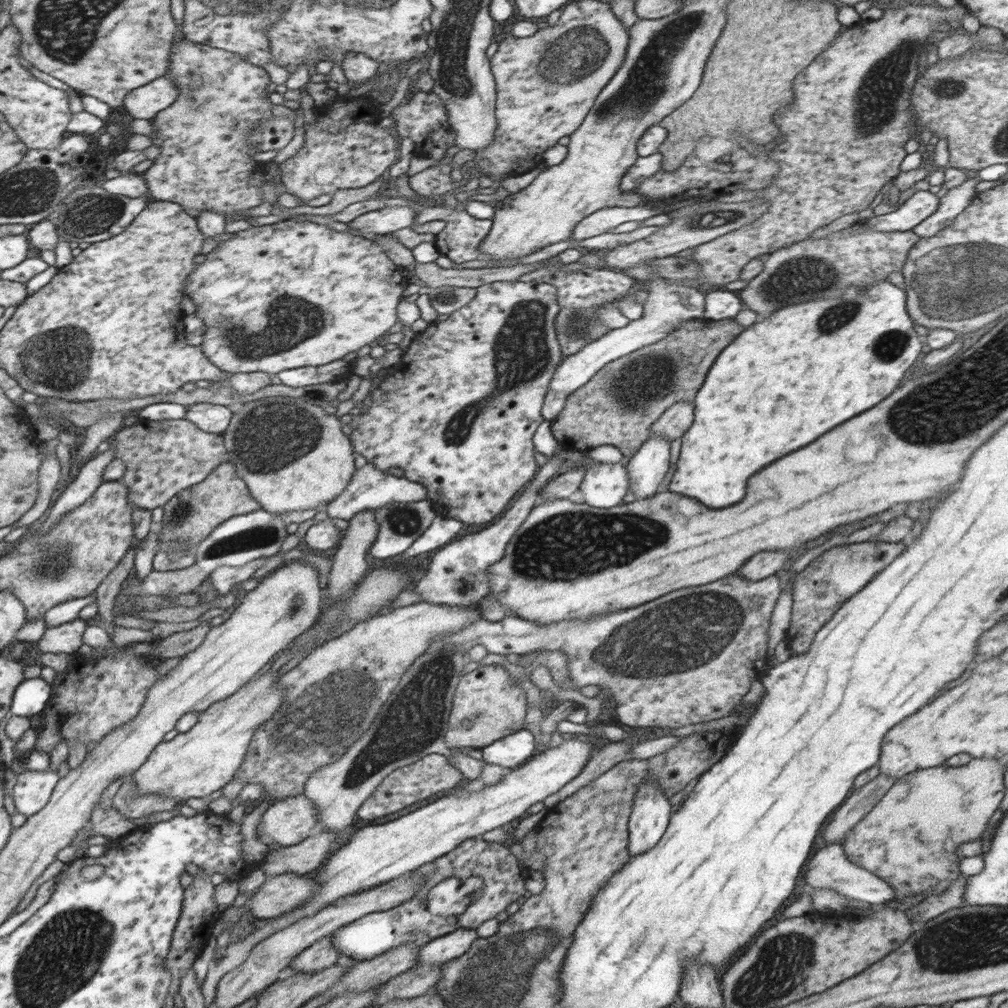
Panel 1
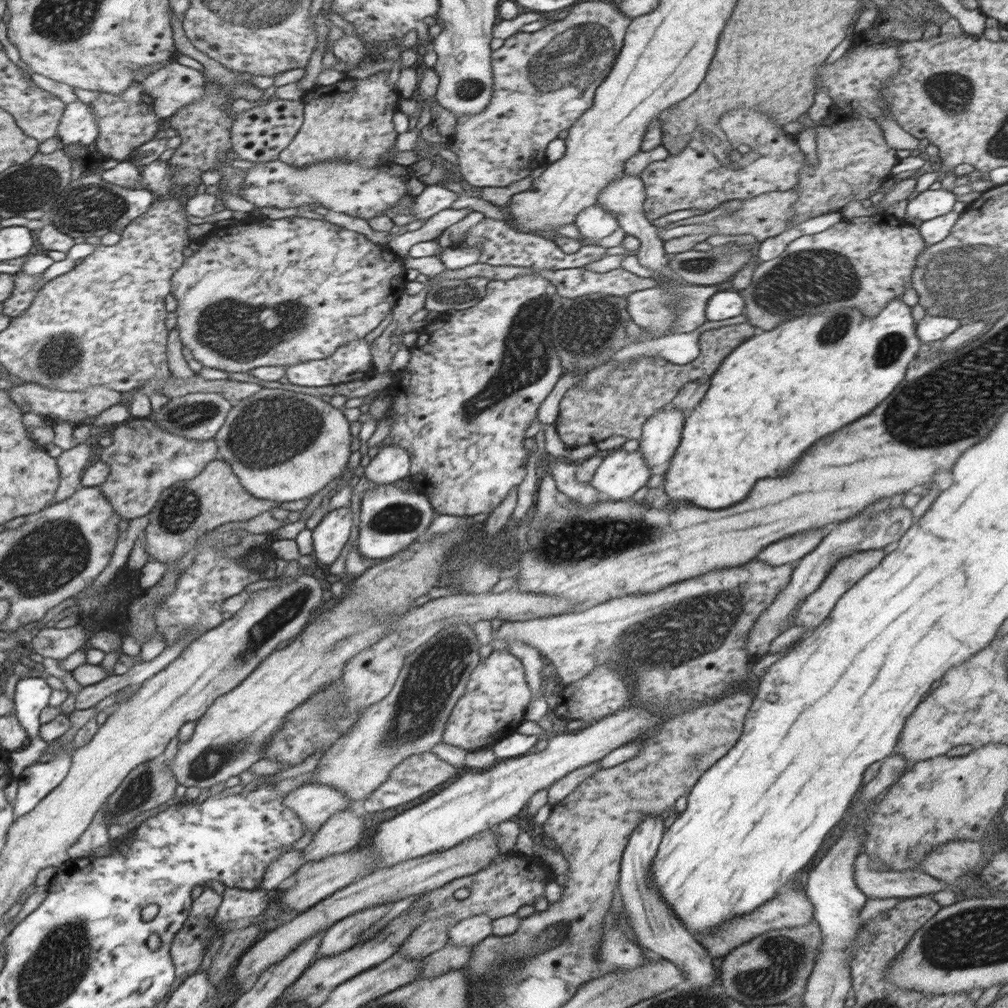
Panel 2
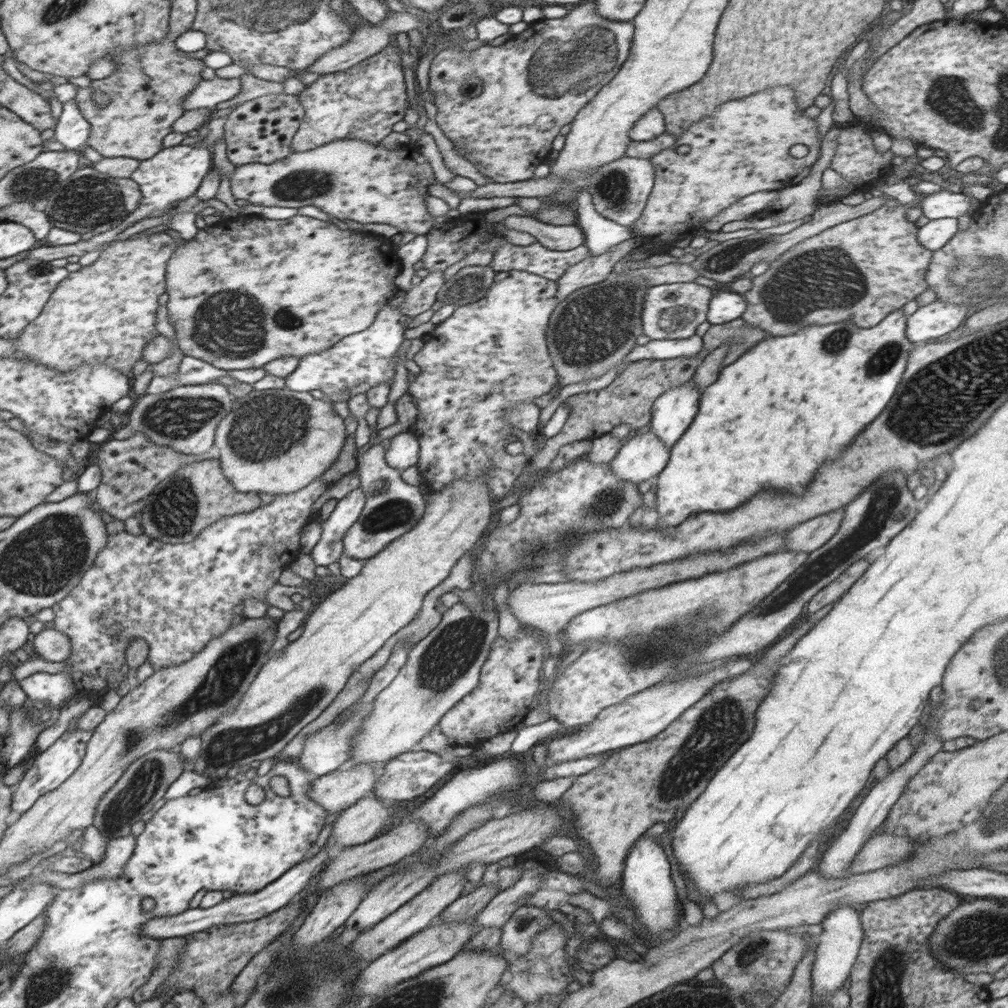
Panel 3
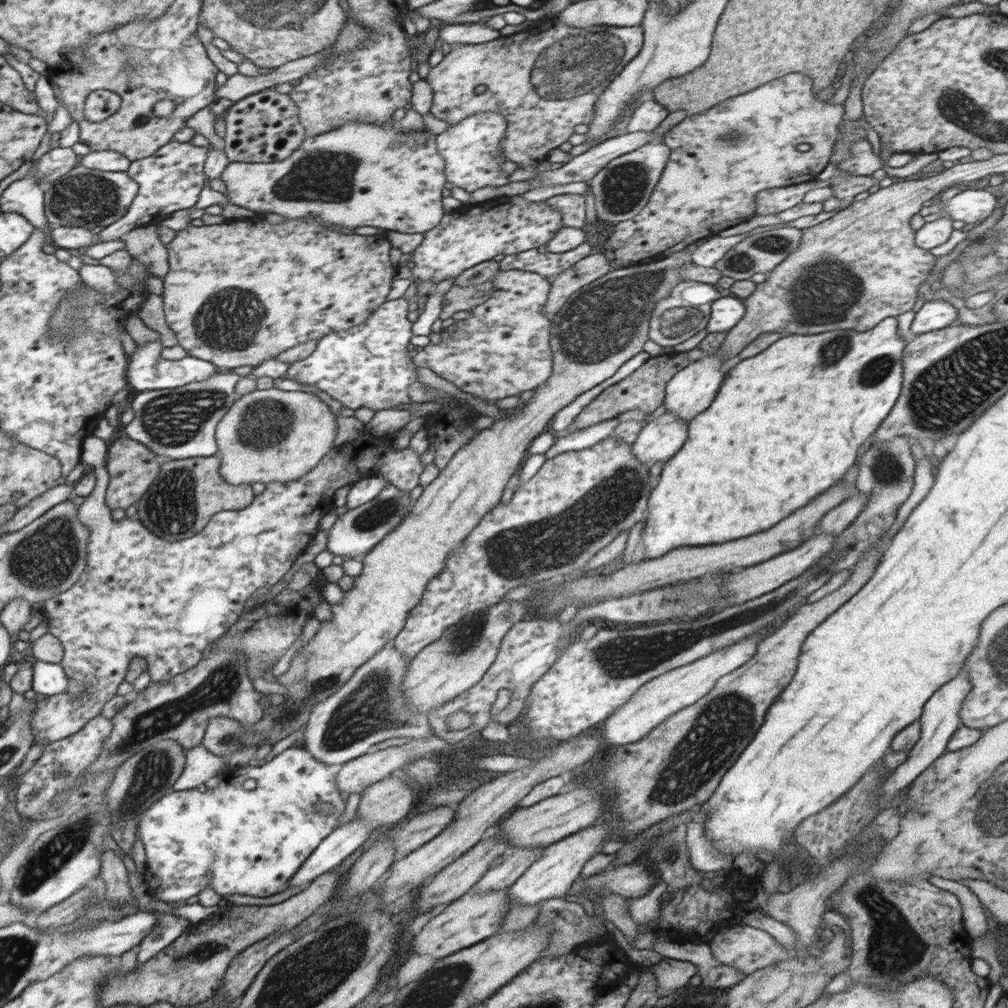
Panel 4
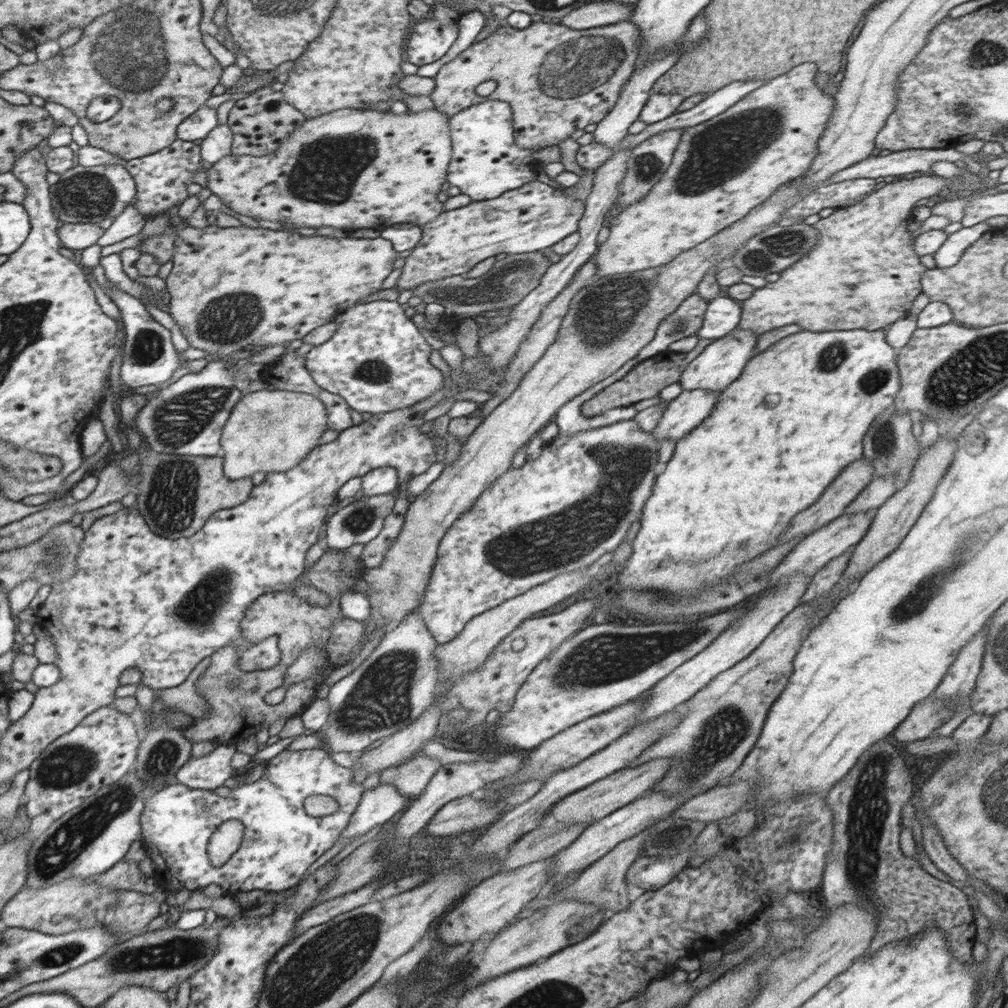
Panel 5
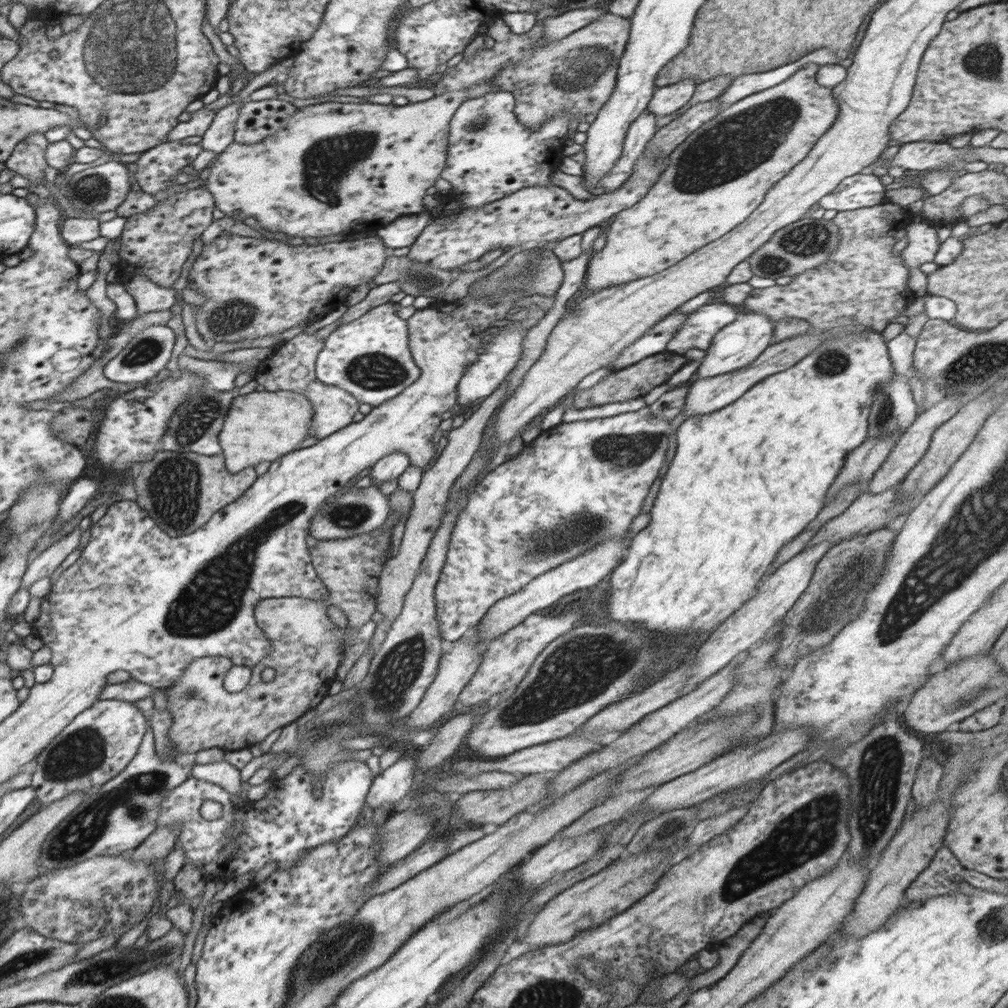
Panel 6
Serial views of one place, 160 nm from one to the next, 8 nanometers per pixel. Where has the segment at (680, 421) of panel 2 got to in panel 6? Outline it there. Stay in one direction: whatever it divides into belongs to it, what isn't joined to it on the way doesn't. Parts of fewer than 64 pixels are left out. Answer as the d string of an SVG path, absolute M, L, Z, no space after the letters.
M755 312L739 313L734 322L724 326L714 335L706 350L705 357L694 373L693 379L712 378L746 368L771 345L773 328L774 322L771 322L763 314L756 314Z

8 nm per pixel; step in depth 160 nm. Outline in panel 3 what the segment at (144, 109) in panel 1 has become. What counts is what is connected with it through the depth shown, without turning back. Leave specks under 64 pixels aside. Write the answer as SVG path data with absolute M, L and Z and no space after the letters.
M218 78L212 80L202 79L185 96L181 102L182 108L196 110L197 108L217 108L224 105L224 102L234 98L242 88L239 78Z

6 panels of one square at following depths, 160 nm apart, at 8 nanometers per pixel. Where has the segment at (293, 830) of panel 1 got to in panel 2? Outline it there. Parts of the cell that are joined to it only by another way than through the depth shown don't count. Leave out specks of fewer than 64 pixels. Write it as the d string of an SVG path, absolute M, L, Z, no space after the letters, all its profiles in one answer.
M306 783L289 792L283 805L303 822L304 833L316 832L334 813L345 810L351 800L327 784Z

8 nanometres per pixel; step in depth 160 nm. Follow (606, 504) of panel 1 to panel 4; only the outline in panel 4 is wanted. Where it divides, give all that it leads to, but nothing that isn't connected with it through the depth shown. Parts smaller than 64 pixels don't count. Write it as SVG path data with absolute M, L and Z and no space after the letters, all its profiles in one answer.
M666 410L660 418L646 424L637 441L631 444L634 457L652 466L658 462L666 463L682 448L690 432L690 422L676 419L674 413Z

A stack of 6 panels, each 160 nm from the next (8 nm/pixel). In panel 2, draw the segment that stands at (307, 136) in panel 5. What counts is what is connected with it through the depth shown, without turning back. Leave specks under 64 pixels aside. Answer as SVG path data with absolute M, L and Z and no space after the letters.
M280 158L264 163L258 163L246 170L244 187L240 190L240 197L256 207L262 208L292 208L320 203L328 210L344 212L356 218L376 218L390 211L390 206L409 196L404 179L410 178L408 172L405 175L382 172L379 166L368 168L359 162L349 160L321 160L316 164L296 168L290 164L284 164Z

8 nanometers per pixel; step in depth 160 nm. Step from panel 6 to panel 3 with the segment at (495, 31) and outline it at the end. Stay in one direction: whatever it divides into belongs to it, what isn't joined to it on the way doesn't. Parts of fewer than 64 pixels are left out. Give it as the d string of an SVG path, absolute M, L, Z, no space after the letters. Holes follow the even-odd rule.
M579 3L564 17L543 18L529 23L526 30L499 46L483 45L472 52L460 51L458 46L450 46L439 52L429 69L429 90L434 92L437 107L435 121L455 146L467 150L468 155L465 158L471 159L477 170L485 174L491 182L512 183L528 180L533 176L536 166L548 158L552 141L558 136L560 128L573 121L577 112L612 80L628 59L634 29L631 21L610 20L599 15L594 3ZM542 44L548 44L548 58L532 58L532 54ZM468 77L482 79L483 91L480 96L462 98L459 90Z

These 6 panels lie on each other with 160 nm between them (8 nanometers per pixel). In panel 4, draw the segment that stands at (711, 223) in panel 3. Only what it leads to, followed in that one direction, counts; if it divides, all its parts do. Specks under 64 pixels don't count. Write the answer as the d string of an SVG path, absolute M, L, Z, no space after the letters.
M833 177L828 181L815 179L780 188L764 189L760 194L756 194L754 215L768 216L768 214L778 214L783 210L792 208L792 206L798 206L803 202L804 196L810 192L810 189L831 186L831 182L834 179Z

